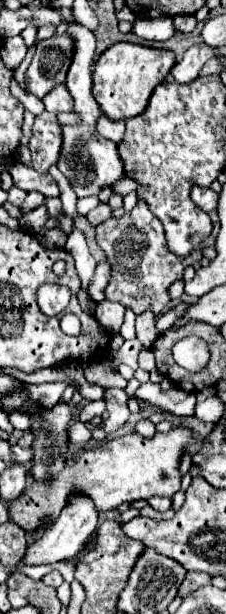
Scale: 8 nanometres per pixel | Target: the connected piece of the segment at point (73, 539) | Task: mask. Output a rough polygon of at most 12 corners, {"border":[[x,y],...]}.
{"border":[[79,490],[69,496],[25,564],[73,558],[97,530],[97,508]]}

